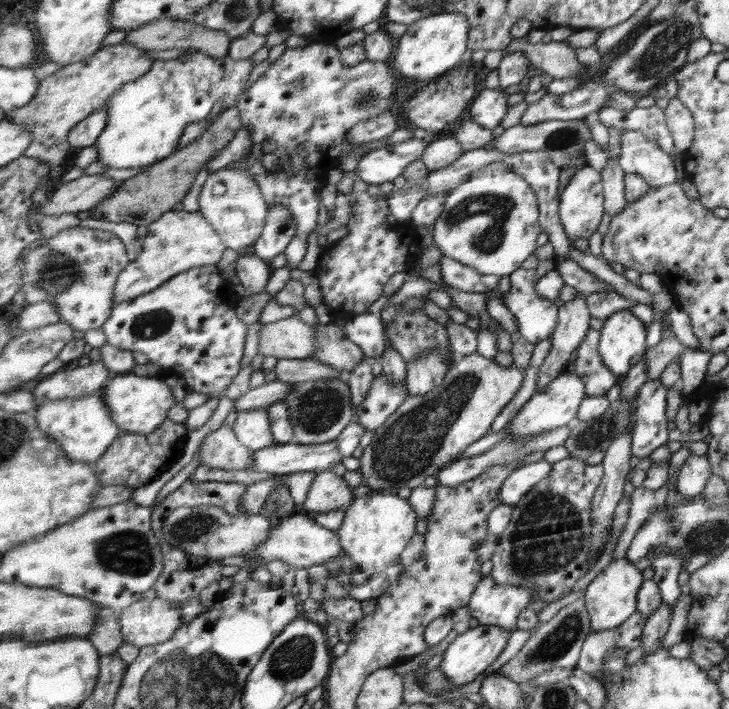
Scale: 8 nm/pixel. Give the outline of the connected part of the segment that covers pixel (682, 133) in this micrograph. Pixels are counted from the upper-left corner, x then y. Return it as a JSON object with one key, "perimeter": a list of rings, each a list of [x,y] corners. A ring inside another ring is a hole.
{"perimeter":[[[677,97],[670,98],[664,111],[667,127],[674,138],[675,150],[683,154],[692,146],[692,140],[694,140],[692,112]]]}

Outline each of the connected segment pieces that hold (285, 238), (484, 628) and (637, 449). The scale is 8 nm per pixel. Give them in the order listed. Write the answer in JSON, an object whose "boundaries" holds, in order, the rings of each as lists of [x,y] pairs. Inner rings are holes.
{"boundaries":[[[[280,206],[270,209],[266,226],[254,245],[253,254],[270,264],[272,258],[285,252],[296,232],[297,223],[286,208]]],[[[479,624],[475,628],[469,628],[466,632],[459,634],[446,648],[442,662],[439,664],[454,688],[466,686],[466,684],[472,683],[481,673],[484,673],[488,666],[500,656],[502,650],[506,648],[512,632],[512,629],[504,629],[504,627],[496,625]]],[[[660,380],[644,382],[636,405],[632,453],[634,457],[644,459],[669,440],[664,424],[664,412],[668,412],[666,388]]]]}

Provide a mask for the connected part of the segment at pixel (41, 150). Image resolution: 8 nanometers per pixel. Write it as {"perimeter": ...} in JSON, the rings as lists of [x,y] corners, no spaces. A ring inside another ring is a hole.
{"perimeter":[[[122,41],[103,46],[94,57],[65,66],[44,78],[40,92],[30,105],[7,112],[6,119],[22,123],[34,133],[34,144],[26,150],[24,156],[40,158],[54,169],[62,166],[60,164],[66,160],[73,147],[69,141],[72,130],[97,110],[104,109],[112,94],[116,94],[122,86],[145,76],[157,61],[156,57],[153,51]]]}

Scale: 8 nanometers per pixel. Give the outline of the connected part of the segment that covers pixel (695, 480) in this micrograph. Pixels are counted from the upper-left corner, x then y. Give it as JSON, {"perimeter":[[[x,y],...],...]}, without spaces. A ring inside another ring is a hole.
{"perimeter":[[[692,454],[680,468],[676,483],[677,496],[695,499],[702,493],[706,483],[713,475],[708,454]]]}

